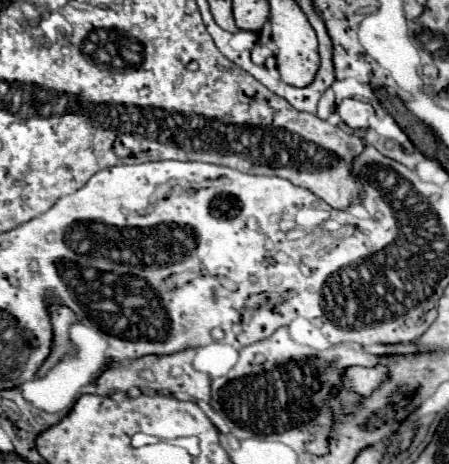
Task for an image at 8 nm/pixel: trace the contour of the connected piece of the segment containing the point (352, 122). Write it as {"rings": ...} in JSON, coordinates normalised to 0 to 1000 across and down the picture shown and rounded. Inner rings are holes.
{"rings":[[[766,213],[748,231],[748,244],[784,278],[820,278],[824,274],[820,256],[829,248],[837,248],[837,239],[833,239],[833,231],[824,222],[811,222],[811,218],[797,218],[797,213]]]}

